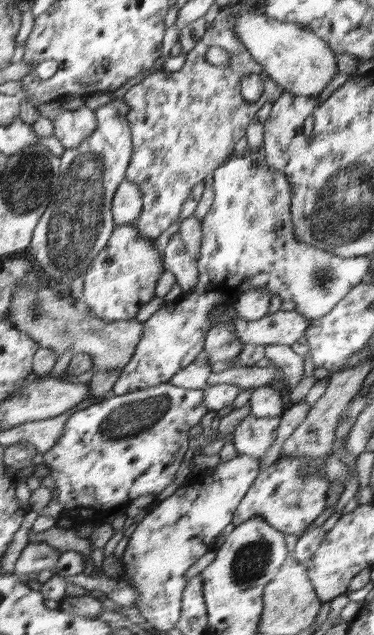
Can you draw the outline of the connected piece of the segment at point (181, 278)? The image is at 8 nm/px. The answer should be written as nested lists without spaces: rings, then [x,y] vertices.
[[[178,232],[170,238],[168,245],[163,250],[165,254],[164,270],[174,273],[175,282],[181,286],[184,294],[191,292],[199,277],[197,261],[185,251]]]

